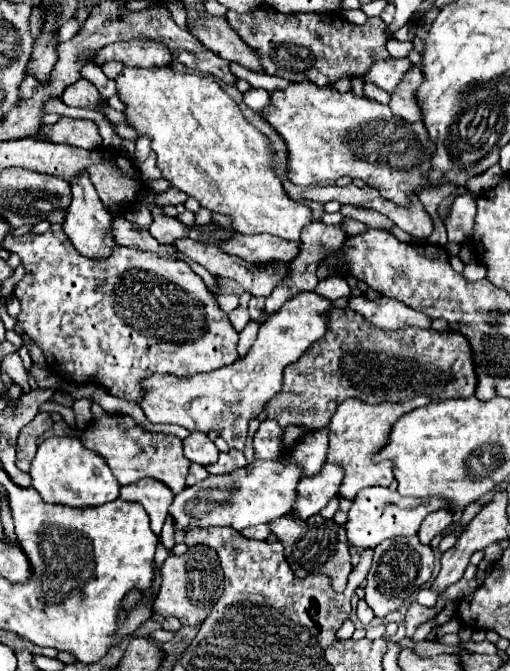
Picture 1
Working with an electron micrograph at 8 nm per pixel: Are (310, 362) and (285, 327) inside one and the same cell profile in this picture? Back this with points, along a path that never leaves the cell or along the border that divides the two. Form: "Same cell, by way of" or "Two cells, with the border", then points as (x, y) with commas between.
Two cells, with the border (284, 373), (284, 370), (290, 364), (299, 360), (300, 356), (303, 356), (304, 352), (307, 352), (308, 348), (311, 348), (324, 334)

